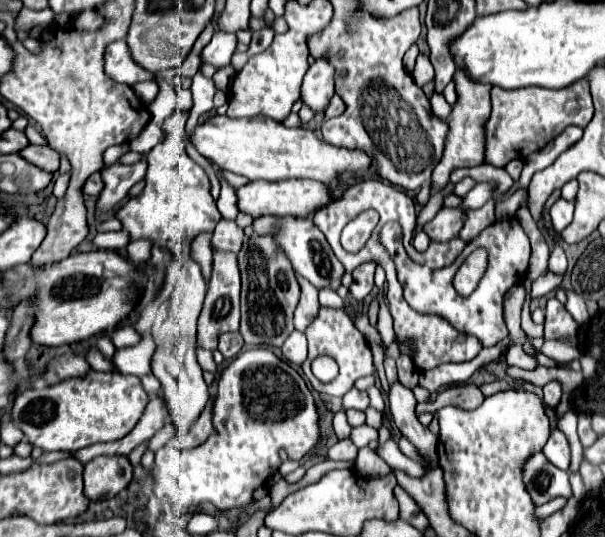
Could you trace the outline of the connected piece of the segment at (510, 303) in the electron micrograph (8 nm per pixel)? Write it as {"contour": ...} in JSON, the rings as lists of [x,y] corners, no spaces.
{"contour":[[[523,284],[513,286],[513,288],[505,294],[503,310],[505,310],[505,322],[507,322],[507,328],[509,328],[509,334],[513,336],[515,344],[521,344],[523,350],[533,356],[535,348],[529,346],[527,336],[525,336],[523,330],[521,330],[521,308],[523,308],[523,304],[525,304],[525,296],[527,296],[527,292],[525,292],[525,286],[523,286]]]}

